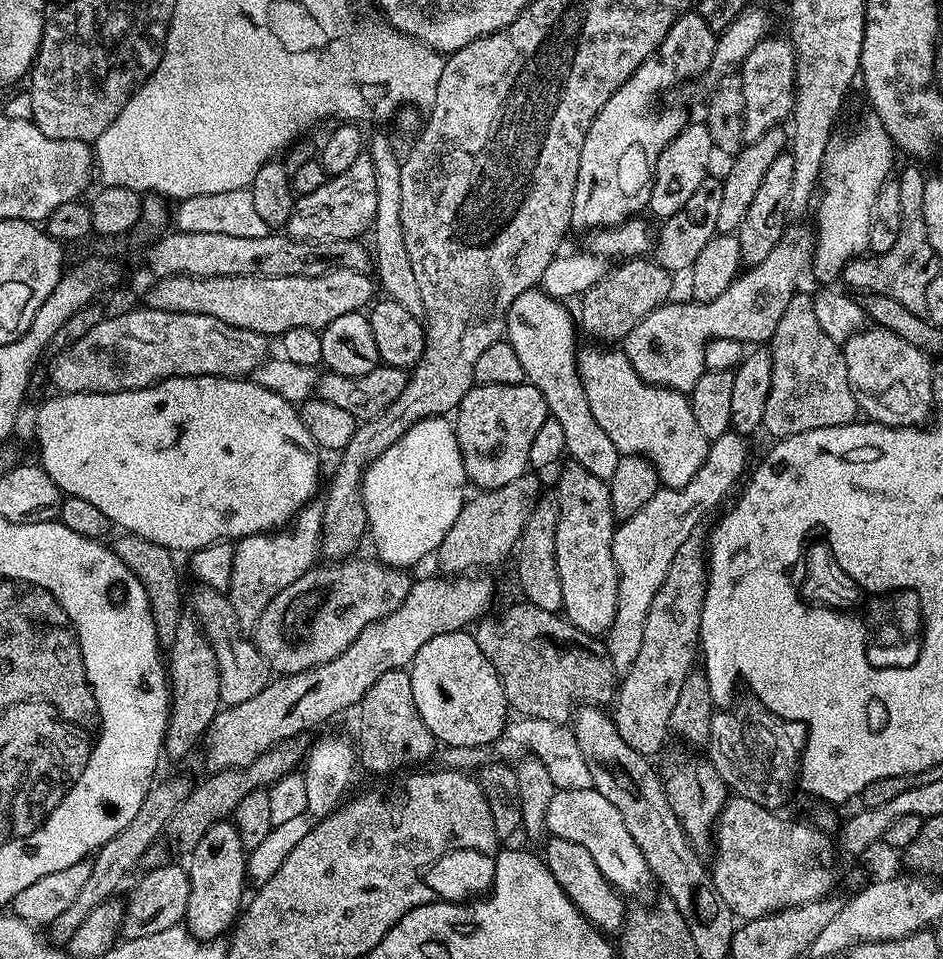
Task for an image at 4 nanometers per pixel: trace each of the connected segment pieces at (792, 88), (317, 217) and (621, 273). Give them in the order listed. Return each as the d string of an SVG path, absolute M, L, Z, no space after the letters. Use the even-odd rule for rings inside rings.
M766 38L754 46L739 69L742 94L746 94L744 135L749 141L762 138L771 128L783 125L791 117L792 103L796 100L796 52L787 39L772 39Z
M365 154L355 160L350 170L327 177L318 190L297 195L286 232L293 240L355 240L373 227L377 210L376 168L372 164L372 157Z
M628 258L621 268L608 270L596 285L590 286L579 297L578 324L593 336L596 342L623 342L634 328L661 304L669 303L673 273L648 258Z

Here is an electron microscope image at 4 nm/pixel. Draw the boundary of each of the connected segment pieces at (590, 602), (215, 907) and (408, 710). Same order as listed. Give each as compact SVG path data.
M570 464L559 476L554 490L559 502L556 561L558 578L562 578L562 612L577 632L600 638L614 622L620 581L612 553L612 534L618 521L610 504L608 484L584 467Z
M225 819L210 825L188 857L186 867L190 878L190 902L184 915L186 927L200 940L223 937L223 932L227 933L241 915L246 900L244 884L248 875L248 861L235 823Z
M392 669L378 678L363 698L360 711L360 742L358 741L358 764L368 772L388 772L403 764L412 764L438 748L434 734L422 722L418 706L414 706L412 677L405 669Z

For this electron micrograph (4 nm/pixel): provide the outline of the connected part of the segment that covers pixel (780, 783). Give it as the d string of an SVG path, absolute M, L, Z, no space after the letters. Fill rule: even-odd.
M747 699L713 711L708 735L712 748L710 763L735 795L776 810L791 794L792 787L797 787L800 755L808 741L808 728L802 722L774 714L761 700Z

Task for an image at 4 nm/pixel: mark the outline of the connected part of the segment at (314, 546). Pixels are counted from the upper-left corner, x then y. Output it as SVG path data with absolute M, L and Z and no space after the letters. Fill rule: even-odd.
M309 502L300 509L291 525L292 532L289 530L273 530L271 532L259 532L253 536L243 536L242 539L235 541L234 544L234 570L230 570L230 586L227 590L230 606L234 606L234 618L238 618L240 627L245 630L255 629L258 618L290 586L290 582L298 582L302 574L306 574L310 569L317 567L321 559L320 553L320 531L323 530L324 509L319 503Z

